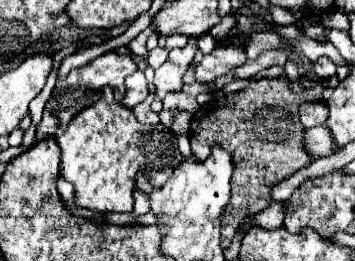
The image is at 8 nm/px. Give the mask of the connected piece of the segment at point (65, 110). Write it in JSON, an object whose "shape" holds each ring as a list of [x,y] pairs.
{"shape":[[[106,53],[106,55],[90,61],[90,63],[84,65],[84,67],[72,69],[70,75],[68,75],[68,79],[54,89],[56,95],[52,97],[52,101],[48,103],[48,107],[58,115],[60,127],[64,127],[64,125],[76,115],[76,111],[82,111],[84,107],[90,105],[90,89],[100,89],[100,87],[104,87],[104,85],[110,85],[110,87],[114,87],[114,97],[116,97],[116,101],[122,101],[122,99],[124,99],[124,91],[126,91],[124,79],[126,79],[128,75],[132,75],[132,71],[136,71],[136,69],[138,69],[138,67],[136,67],[136,63],[132,61],[132,57],[120,55],[120,53]]]}

